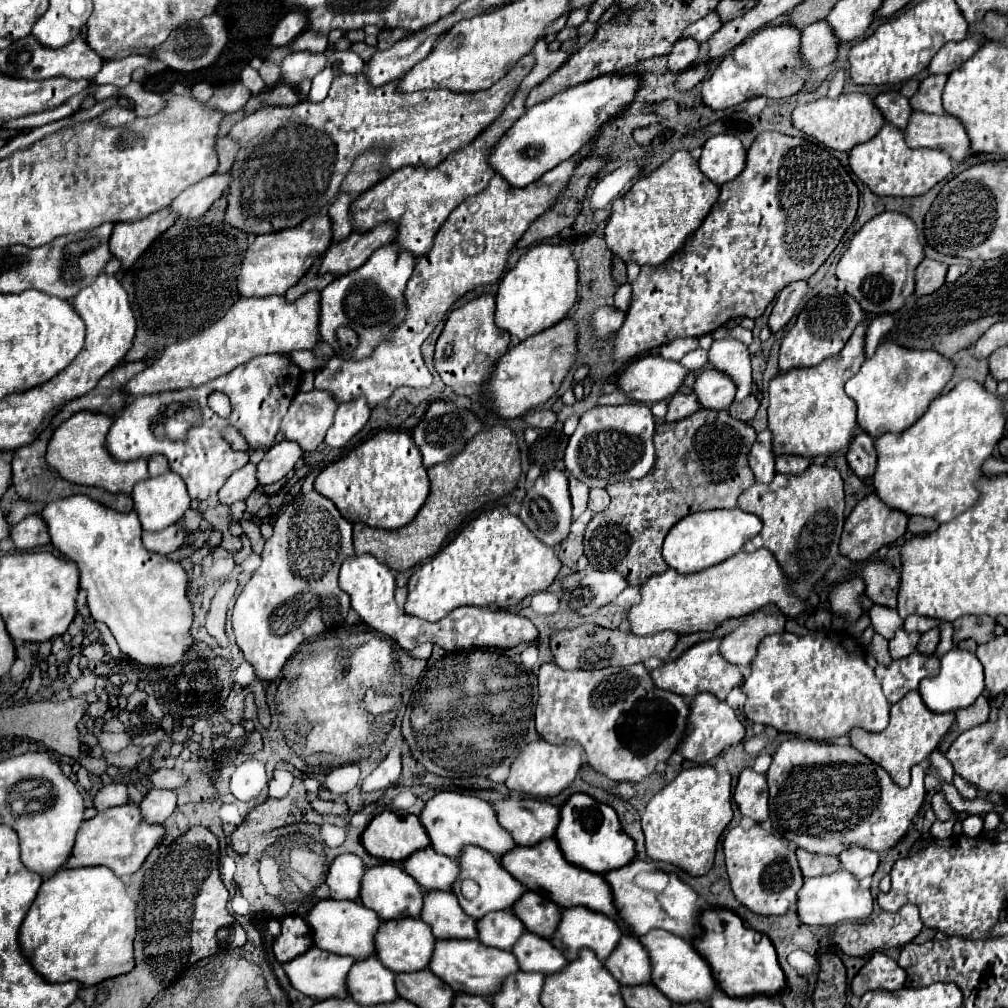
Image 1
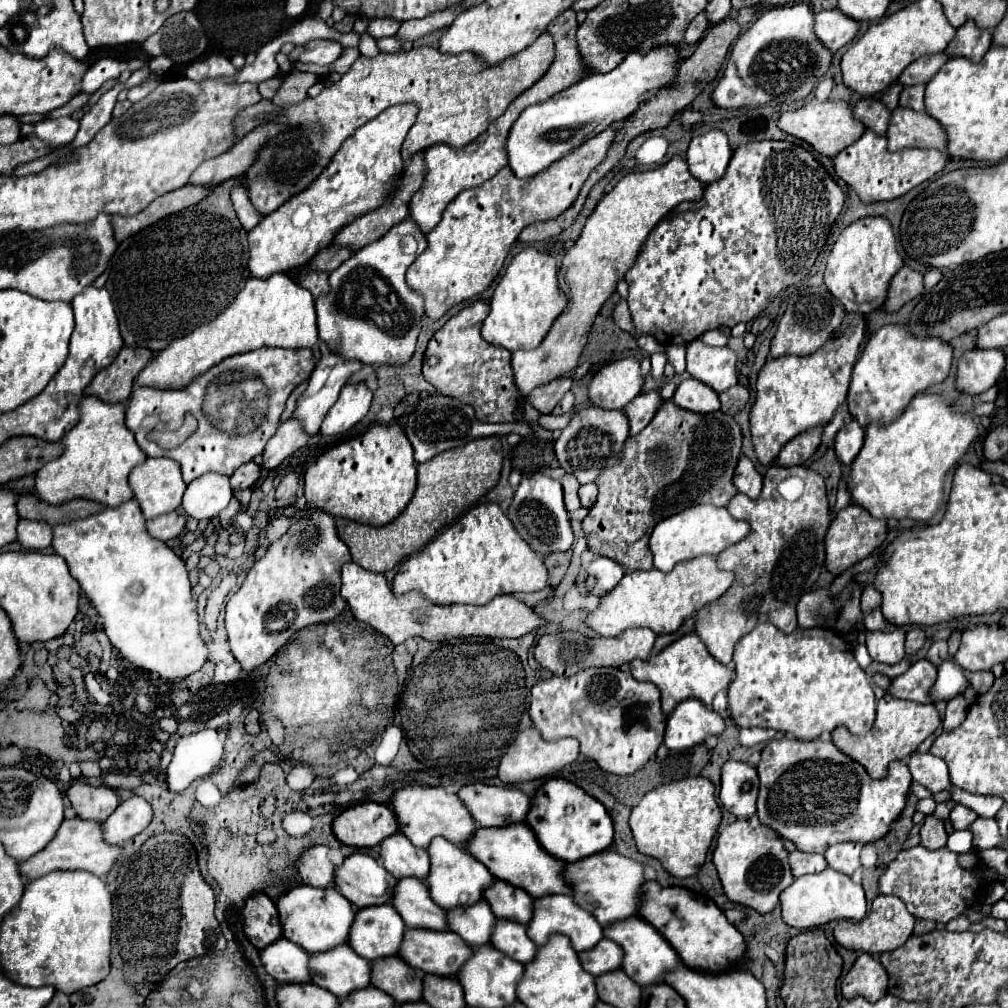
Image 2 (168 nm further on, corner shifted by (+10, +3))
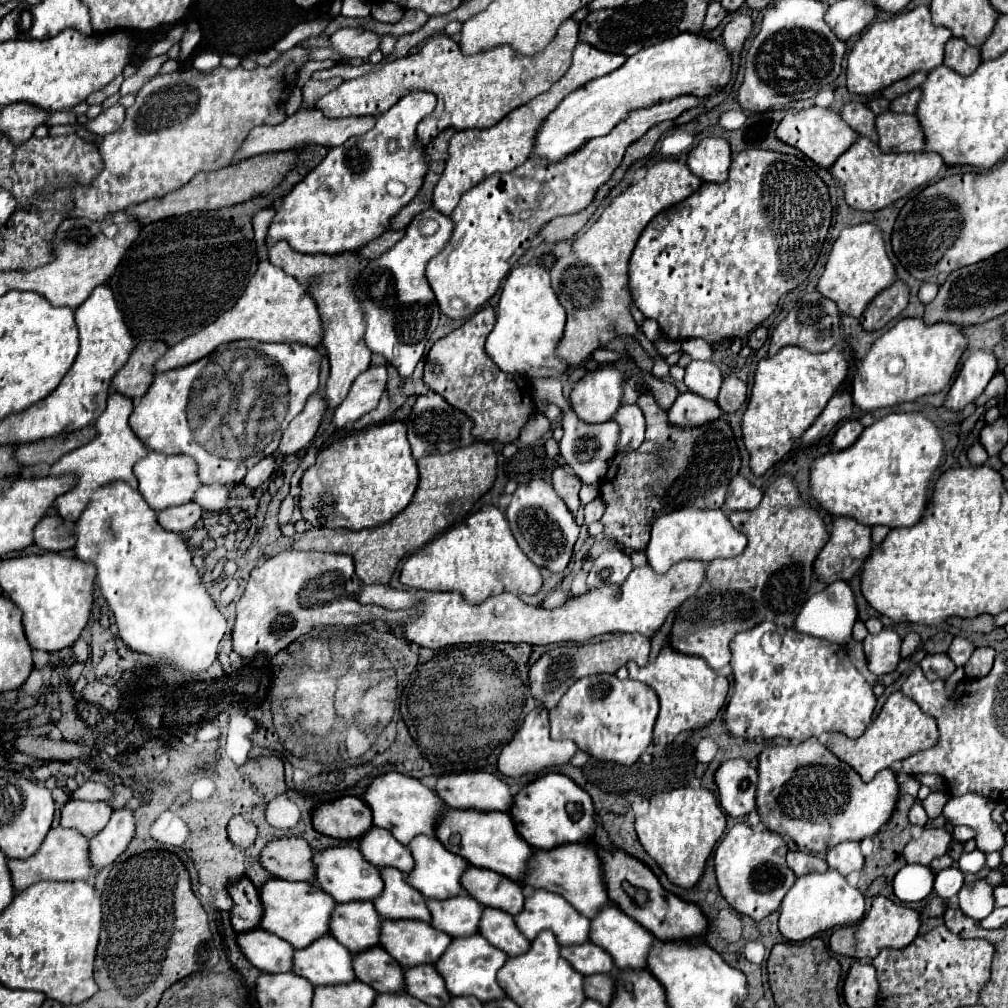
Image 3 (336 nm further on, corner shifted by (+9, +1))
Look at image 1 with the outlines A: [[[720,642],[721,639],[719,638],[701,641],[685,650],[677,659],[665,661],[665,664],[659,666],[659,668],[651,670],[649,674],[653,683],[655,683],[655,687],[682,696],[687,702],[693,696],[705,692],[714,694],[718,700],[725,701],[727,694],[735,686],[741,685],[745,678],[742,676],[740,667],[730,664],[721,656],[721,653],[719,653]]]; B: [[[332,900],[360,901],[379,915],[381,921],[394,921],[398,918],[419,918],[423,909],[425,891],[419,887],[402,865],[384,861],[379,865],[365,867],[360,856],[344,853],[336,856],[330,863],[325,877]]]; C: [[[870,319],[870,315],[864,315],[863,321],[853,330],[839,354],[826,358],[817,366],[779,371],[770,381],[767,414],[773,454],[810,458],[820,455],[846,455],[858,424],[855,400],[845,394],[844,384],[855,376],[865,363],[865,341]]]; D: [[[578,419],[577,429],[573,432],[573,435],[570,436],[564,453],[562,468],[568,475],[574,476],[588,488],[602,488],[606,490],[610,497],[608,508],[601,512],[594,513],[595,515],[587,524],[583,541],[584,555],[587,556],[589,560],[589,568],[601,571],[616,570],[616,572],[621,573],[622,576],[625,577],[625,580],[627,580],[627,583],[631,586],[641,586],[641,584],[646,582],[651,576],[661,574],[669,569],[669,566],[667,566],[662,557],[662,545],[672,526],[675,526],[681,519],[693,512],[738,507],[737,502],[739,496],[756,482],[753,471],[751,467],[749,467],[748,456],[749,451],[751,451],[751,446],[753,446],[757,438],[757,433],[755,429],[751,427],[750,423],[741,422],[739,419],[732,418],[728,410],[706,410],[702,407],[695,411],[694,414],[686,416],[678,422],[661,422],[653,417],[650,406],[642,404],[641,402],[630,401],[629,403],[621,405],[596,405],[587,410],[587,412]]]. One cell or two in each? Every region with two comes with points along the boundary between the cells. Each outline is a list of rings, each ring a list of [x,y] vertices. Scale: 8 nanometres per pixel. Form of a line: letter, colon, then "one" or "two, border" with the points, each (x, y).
A: one
B: two, border (367, 867), (361, 877), (358, 900)
C: one
D: two, border (657, 420), (652, 437), (655, 459), (650, 470), (641, 477), (617, 481), (604, 489)

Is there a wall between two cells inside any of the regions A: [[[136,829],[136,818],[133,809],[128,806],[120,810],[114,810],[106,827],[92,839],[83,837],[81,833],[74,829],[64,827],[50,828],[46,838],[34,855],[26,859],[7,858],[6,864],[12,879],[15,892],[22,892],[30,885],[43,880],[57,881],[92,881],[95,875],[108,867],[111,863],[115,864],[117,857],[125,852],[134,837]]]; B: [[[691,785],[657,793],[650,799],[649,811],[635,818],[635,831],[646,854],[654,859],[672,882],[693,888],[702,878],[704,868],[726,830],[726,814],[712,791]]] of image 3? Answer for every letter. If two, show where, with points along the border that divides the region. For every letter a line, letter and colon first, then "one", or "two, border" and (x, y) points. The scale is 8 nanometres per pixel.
A: two, border (89, 840), (87, 857), (95, 874)
B: one

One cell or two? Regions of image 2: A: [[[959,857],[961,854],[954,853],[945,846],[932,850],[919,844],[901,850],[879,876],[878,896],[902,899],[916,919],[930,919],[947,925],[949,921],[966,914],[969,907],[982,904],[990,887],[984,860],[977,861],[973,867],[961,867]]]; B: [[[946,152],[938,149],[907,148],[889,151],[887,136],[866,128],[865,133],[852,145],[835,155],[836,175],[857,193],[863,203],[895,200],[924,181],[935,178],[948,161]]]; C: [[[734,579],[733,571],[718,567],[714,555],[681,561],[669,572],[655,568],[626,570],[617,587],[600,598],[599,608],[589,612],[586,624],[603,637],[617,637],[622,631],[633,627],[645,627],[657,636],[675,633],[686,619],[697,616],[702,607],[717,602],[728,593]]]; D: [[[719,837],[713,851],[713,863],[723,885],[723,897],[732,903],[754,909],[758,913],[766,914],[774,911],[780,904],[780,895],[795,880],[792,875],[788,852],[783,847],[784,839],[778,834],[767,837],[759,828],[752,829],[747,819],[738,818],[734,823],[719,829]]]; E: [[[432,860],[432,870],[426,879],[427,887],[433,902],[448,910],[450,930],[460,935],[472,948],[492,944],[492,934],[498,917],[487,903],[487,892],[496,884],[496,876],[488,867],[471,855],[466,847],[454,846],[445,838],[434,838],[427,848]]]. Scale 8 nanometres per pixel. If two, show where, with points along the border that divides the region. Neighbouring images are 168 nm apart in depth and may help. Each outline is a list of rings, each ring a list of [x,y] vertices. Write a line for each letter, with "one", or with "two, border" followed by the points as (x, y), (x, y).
A: one
B: one
C: one
D: one
E: two, border (485, 900), (466, 908), (448, 910)

